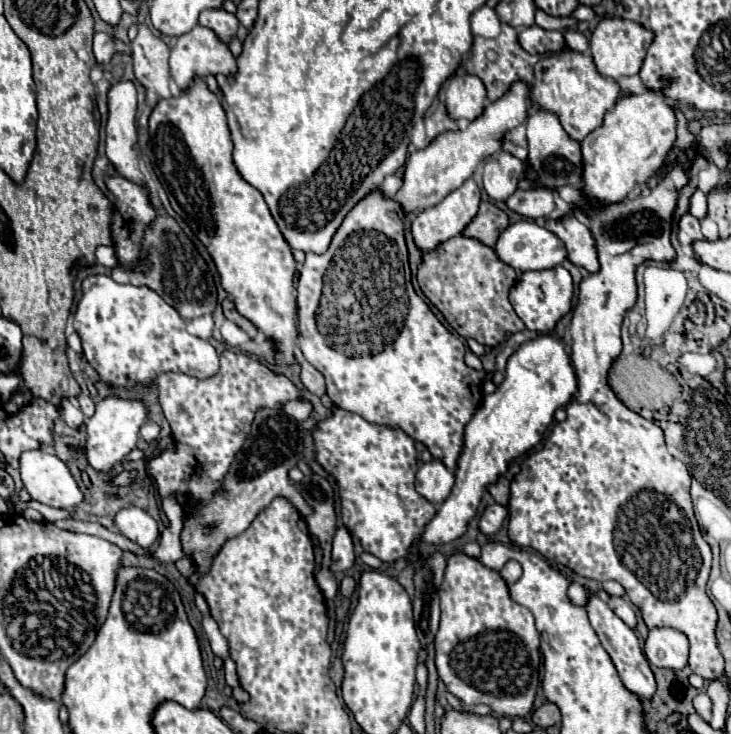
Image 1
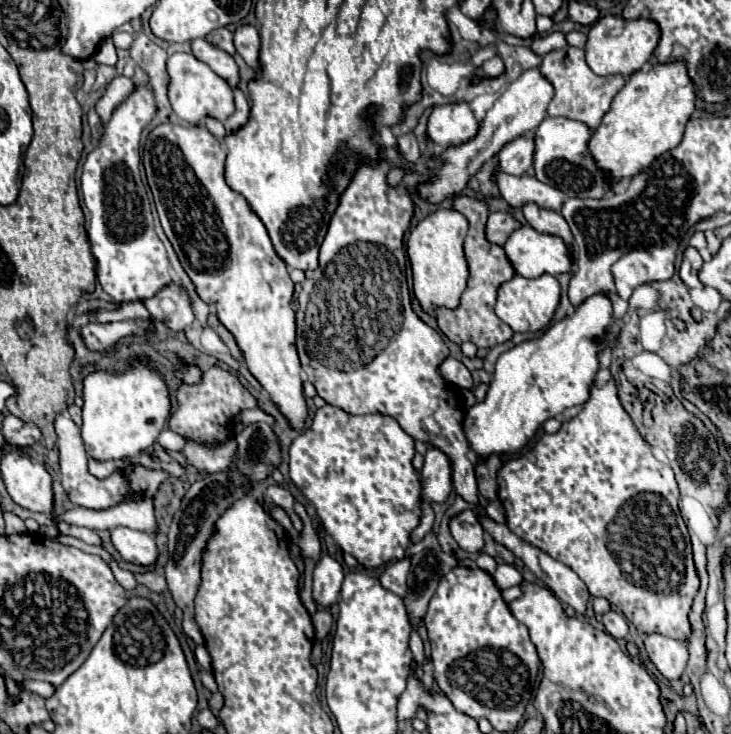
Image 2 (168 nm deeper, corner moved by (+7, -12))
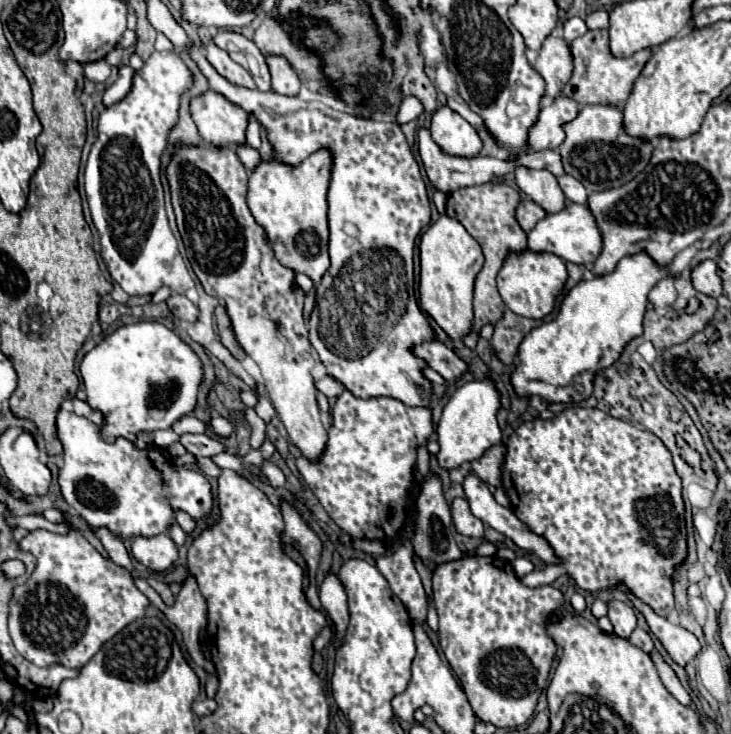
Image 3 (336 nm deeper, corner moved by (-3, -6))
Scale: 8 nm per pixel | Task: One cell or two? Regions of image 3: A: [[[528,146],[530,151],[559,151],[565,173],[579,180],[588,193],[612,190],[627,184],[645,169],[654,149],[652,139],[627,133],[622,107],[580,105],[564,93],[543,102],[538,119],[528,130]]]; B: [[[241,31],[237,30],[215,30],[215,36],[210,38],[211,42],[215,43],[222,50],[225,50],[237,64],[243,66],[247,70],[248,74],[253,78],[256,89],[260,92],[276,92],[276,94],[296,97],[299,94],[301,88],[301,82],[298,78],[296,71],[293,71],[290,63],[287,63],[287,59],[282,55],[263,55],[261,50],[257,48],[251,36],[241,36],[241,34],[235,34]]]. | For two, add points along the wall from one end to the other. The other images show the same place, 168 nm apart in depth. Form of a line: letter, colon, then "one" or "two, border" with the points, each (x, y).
A: two, border (582, 105), (578, 113), (563, 127), (563, 141), (556, 149)
B: two, border (266, 55), (265, 60), (270, 74), (272, 90)

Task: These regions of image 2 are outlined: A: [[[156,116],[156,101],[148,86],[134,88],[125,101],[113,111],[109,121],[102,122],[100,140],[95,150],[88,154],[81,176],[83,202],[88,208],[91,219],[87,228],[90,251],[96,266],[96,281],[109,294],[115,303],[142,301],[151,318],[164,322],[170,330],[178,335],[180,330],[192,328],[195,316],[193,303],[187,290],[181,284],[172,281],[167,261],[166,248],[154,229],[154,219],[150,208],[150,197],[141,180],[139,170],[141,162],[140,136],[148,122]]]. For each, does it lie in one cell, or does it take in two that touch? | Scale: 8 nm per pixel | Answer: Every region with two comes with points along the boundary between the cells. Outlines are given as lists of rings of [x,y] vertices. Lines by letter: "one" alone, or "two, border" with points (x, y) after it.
A: two, border (171, 281), (166, 283), (152, 296), (142, 301)

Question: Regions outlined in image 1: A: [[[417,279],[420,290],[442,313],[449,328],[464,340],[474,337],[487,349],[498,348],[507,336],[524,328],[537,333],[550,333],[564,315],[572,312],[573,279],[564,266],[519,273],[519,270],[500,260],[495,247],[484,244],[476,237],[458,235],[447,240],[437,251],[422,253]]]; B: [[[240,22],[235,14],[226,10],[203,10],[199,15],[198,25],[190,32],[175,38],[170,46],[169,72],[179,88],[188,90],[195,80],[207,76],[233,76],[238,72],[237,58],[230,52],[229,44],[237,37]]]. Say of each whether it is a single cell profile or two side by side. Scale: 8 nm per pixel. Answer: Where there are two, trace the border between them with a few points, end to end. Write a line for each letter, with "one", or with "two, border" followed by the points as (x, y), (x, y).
A: two, border (519, 273), (515, 282), (509, 288), (508, 300), (513, 311), (524, 324), (524, 327)
B: two, border (198, 25), (206, 27), (221, 42), (228, 45)

